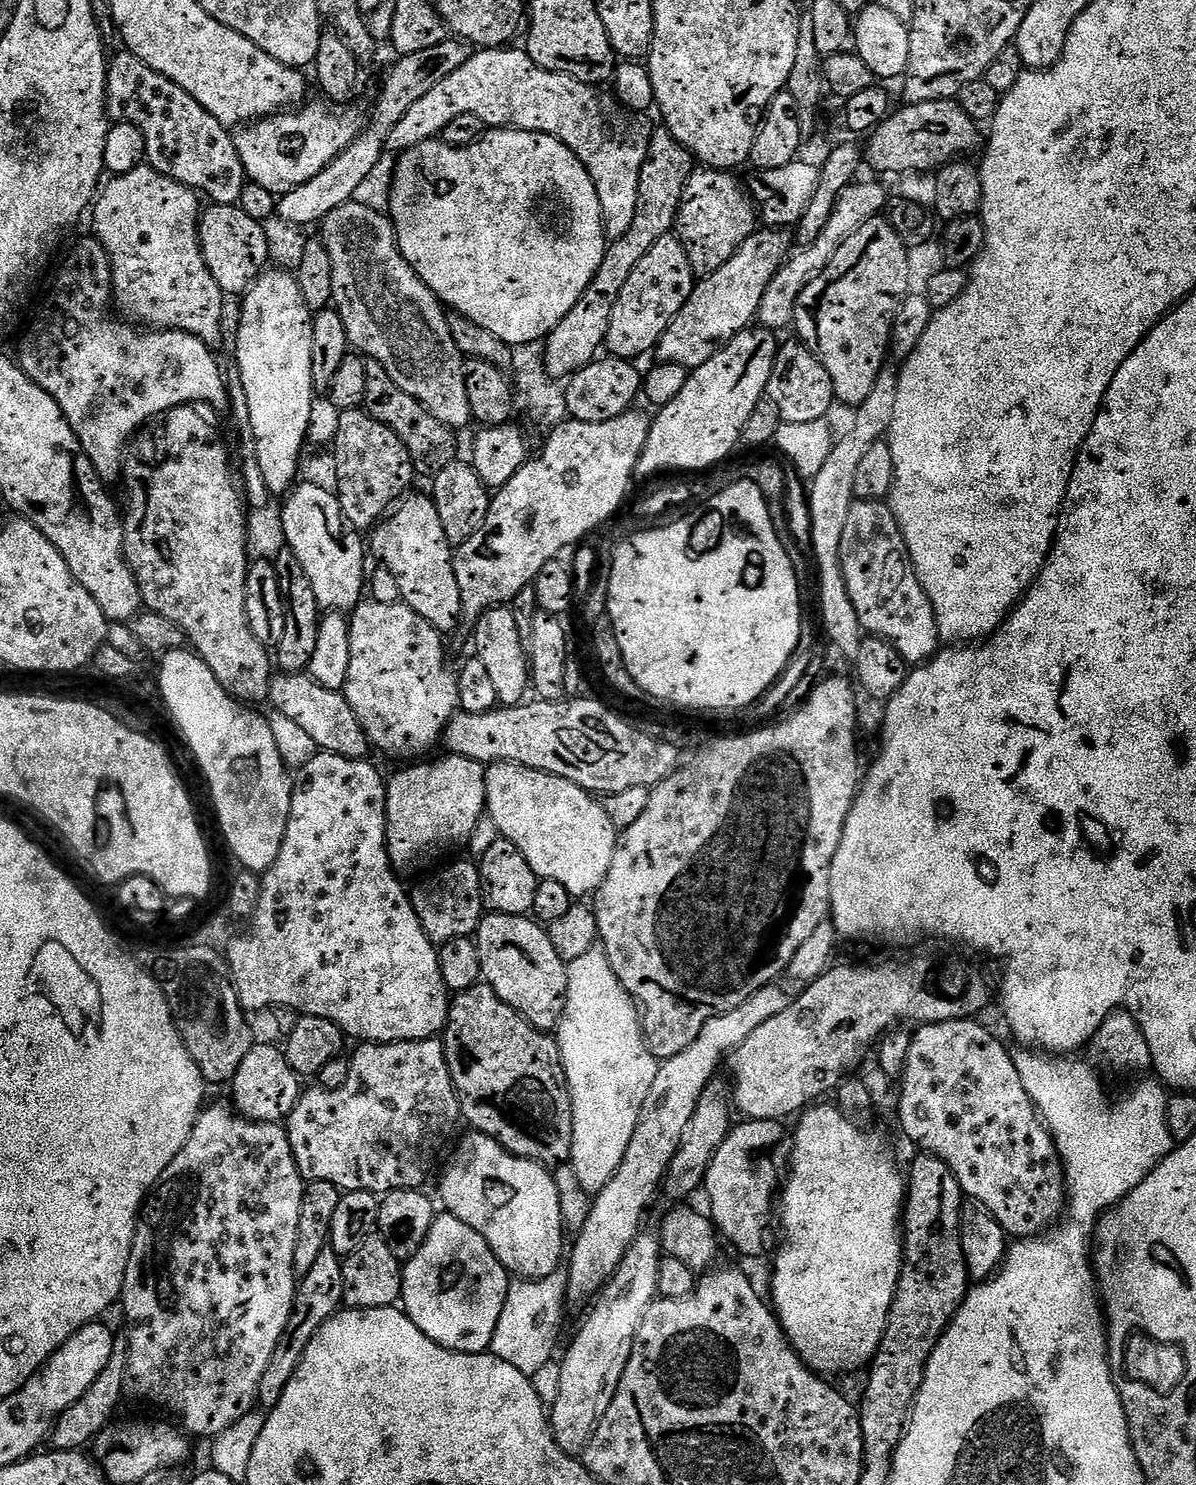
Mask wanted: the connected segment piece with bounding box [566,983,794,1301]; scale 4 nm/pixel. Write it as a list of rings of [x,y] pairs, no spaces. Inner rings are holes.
[[[770,983],[759,988],[753,996],[746,998],[746,1002],[742,1002],[742,1006],[710,1018],[706,1026],[702,1026],[698,1038],[694,1038],[694,1042],[686,1046],[686,1050],[661,1063],[654,1078],[654,1086],[650,1086],[650,1094],[646,1094],[634,1138],[630,1138],[630,1146],[626,1146],[626,1158],[622,1158],[622,1166],[618,1166],[616,1176],[606,1182],[604,1189],[595,1193],[593,1200],[596,1201],[576,1236],[576,1245],[573,1248],[571,1245],[570,1255],[566,1260],[566,1296],[569,1301],[591,1301],[615,1274],[626,1250],[641,1231],[640,1215],[655,1198],[656,1188],[658,1192],[664,1177],[668,1175],[668,1168],[680,1147],[680,1140],[688,1129],[704,1087],[712,1083],[717,1075],[716,1067],[724,1059],[725,1063],[730,1054],[735,1053],[742,1042],[750,1038],[754,1030],[758,1030],[758,1026],[762,1026],[762,1022],[770,1022],[774,1014],[782,1014],[782,1010],[792,1004],[793,993],[776,987],[780,986]]]

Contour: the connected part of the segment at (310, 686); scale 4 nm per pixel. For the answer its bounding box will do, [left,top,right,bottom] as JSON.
[270,672,369,758]

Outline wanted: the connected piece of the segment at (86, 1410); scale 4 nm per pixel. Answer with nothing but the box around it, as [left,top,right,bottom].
[50,1334,128,1452]

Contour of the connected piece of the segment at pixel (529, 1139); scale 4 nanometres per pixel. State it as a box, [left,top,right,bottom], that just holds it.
[442,982,574,1157]

